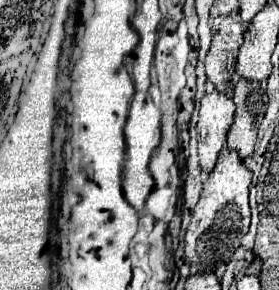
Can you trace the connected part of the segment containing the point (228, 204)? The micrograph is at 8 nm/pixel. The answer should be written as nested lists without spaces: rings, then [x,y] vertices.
[[[223,148],[219,160],[203,184],[201,200],[193,210],[191,224],[185,232],[185,254],[195,270],[215,270],[217,264],[229,262],[231,254],[239,248],[241,238],[249,230],[249,184],[253,172],[243,164],[235,150]]]

